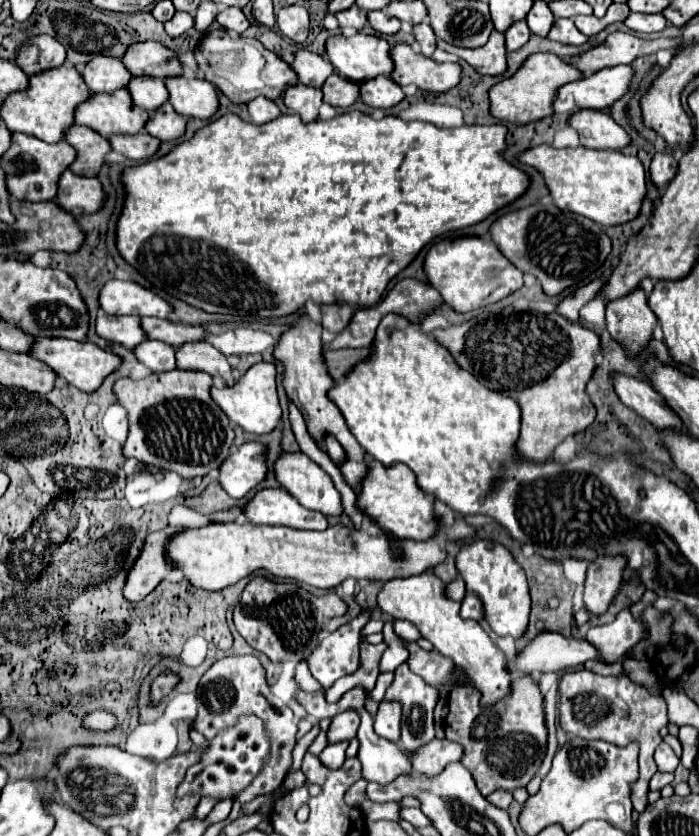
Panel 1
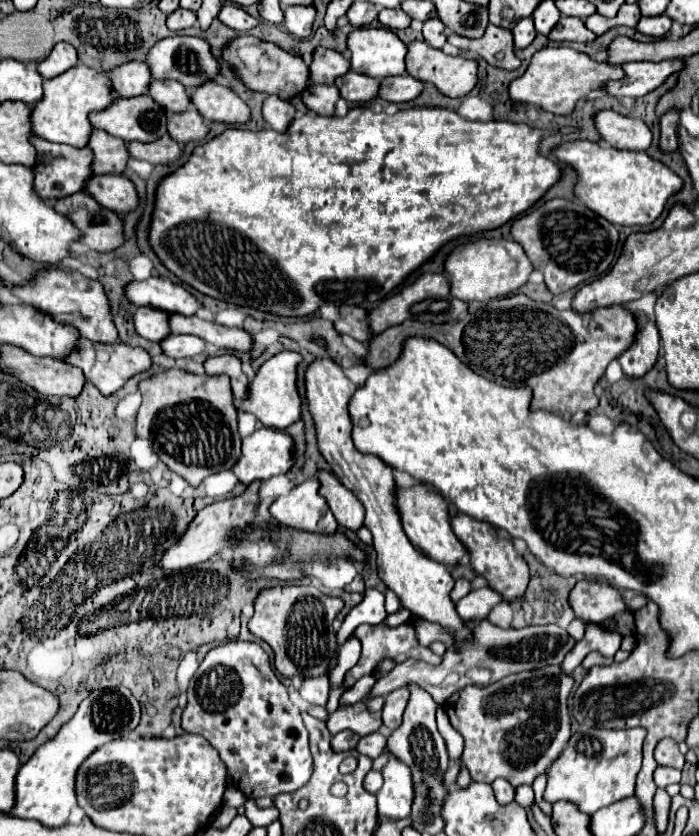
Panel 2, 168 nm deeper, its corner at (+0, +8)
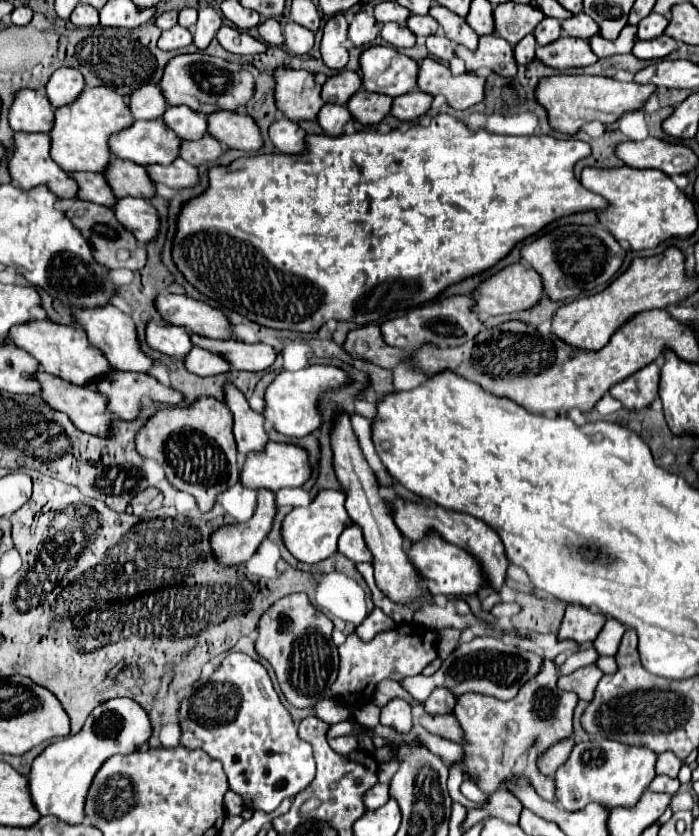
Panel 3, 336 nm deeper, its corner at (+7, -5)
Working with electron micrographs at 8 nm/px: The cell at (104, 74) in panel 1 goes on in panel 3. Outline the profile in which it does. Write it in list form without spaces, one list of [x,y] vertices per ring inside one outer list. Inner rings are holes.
[[[145,84],[131,94],[129,108],[137,120],[155,120],[165,114],[167,102],[165,102],[159,86]]]

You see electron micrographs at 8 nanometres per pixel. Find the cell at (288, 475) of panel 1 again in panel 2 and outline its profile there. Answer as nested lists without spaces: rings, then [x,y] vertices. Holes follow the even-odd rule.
[[[318,471],[320,481],[320,495],[328,501],[328,507],[332,507],[332,513],[336,521],[346,529],[358,529],[364,523],[364,507],[362,503],[352,497],[352,491],[344,489],[340,481],[330,471]]]

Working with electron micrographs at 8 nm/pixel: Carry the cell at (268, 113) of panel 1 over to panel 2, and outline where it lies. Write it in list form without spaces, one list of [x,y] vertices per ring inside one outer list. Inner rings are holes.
[[[268,95],[262,105],[262,117],[264,117],[266,125],[280,131],[280,133],[288,127],[288,123],[294,119],[294,115],[296,115],[294,105],[290,101],[280,99],[280,97]]]

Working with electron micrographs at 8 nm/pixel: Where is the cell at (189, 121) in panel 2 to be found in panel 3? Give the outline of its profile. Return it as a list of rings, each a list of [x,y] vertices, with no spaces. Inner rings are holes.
[[[203,136],[201,140],[195,142],[183,142],[181,146],[181,158],[189,162],[191,166],[203,166],[209,162],[215,162],[221,154],[225,152],[223,144],[217,142],[213,136]]]

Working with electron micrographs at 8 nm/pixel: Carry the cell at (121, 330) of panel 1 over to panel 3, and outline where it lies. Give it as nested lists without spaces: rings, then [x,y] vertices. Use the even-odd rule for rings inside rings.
[[[153,318],[147,326],[147,344],[167,356],[183,358],[193,348],[191,332],[183,326],[173,326],[163,318]]]

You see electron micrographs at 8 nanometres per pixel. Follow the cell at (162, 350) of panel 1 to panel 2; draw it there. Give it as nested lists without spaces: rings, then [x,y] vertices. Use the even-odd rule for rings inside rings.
[[[168,335],[164,341],[160,341],[162,353],[168,357],[192,357],[204,353],[204,341],[194,335]]]

